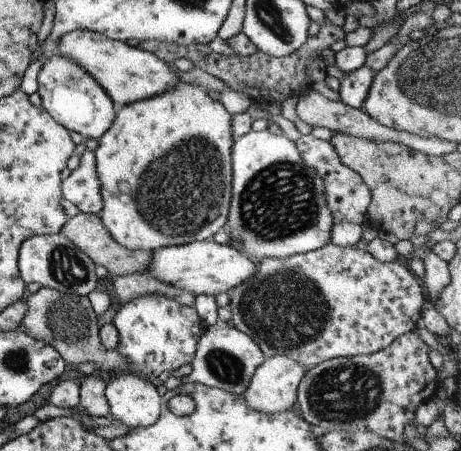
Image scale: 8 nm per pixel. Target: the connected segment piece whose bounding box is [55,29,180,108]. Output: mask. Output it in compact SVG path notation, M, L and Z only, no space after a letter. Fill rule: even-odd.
M78 29L64 33L58 39L55 52L81 66L101 86L116 108L163 94L180 82L175 68L154 54L131 47L125 42L111 40L94 31Z

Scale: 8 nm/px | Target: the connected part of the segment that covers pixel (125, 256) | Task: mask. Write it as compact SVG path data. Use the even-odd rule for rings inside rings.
M78 212L77 215L71 216L69 220L66 220L60 232L94 264L105 268L109 275L115 274L117 276L119 274L119 276L123 276L131 273L143 273L149 260L151 260L151 251L127 250L123 246L119 246L105 231L98 216L92 213Z

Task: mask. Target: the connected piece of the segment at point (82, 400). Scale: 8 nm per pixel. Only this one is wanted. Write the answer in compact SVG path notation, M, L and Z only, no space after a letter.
M82 376L78 382L78 408L87 412L89 417L107 417L108 405L104 398L106 384L96 376Z

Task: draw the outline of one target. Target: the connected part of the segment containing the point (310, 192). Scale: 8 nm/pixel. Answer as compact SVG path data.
M267 129L249 131L232 142L230 160L231 200L224 230L233 240L241 242L243 252L252 260L285 258L321 248L330 242L331 212L325 204L323 182L313 168L303 164L294 142L283 133L272 134Z

